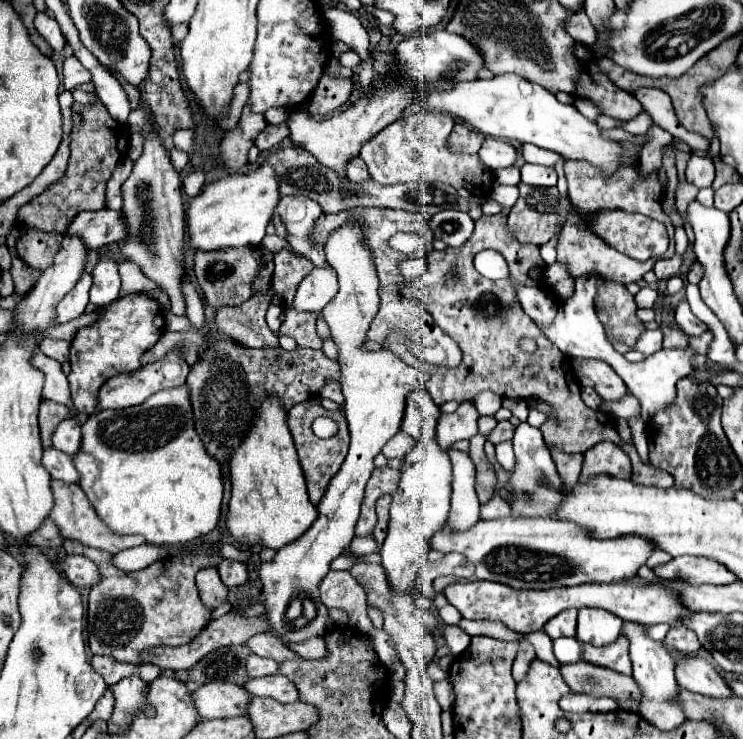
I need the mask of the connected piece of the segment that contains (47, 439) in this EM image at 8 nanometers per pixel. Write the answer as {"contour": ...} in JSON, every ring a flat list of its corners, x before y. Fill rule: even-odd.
{"contour":[[43,399,41,401,41,409,39,409,39,427,41,427,41,439,43,439,43,447,51,445,51,433,55,429,55,425,63,419,69,417,71,409,65,405,59,405,55,401]]}

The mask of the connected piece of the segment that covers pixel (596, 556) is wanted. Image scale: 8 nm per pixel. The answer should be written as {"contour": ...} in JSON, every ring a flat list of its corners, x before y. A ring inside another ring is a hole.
{"contour":[[505,517,493,521,477,521,467,531,439,529,431,539,431,549,449,553,457,551,465,555,475,565,475,579,497,581,509,585,513,589,553,589,581,583,611,583,623,581,637,573,637,569,647,561,653,551,649,541,641,541,639,537,619,537,619,541,595,541,593,537,583,537,575,525,567,525,567,521,551,521,551,519,521,519,521,517]]}

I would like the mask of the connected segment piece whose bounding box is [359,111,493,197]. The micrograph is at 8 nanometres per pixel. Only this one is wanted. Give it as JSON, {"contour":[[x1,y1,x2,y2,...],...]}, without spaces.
{"contour":[[411,113,399,121,393,121,371,141,367,141,359,157,365,161,373,181,381,185,441,181,453,185,455,189,467,187,467,191,475,197,487,197,493,185,491,169,481,165,477,155,455,155,445,147,453,125,455,119,447,113]]}

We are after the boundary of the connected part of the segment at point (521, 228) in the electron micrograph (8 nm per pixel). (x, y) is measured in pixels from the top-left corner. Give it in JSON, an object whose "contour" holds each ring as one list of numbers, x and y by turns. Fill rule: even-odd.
{"contour":[[519,183,519,201,515,203,515,209,509,211,507,229,515,235,519,243,541,247,557,235,557,221,559,227,563,227,571,211,575,213,569,197,561,197,557,187,533,187,533,185]]}

